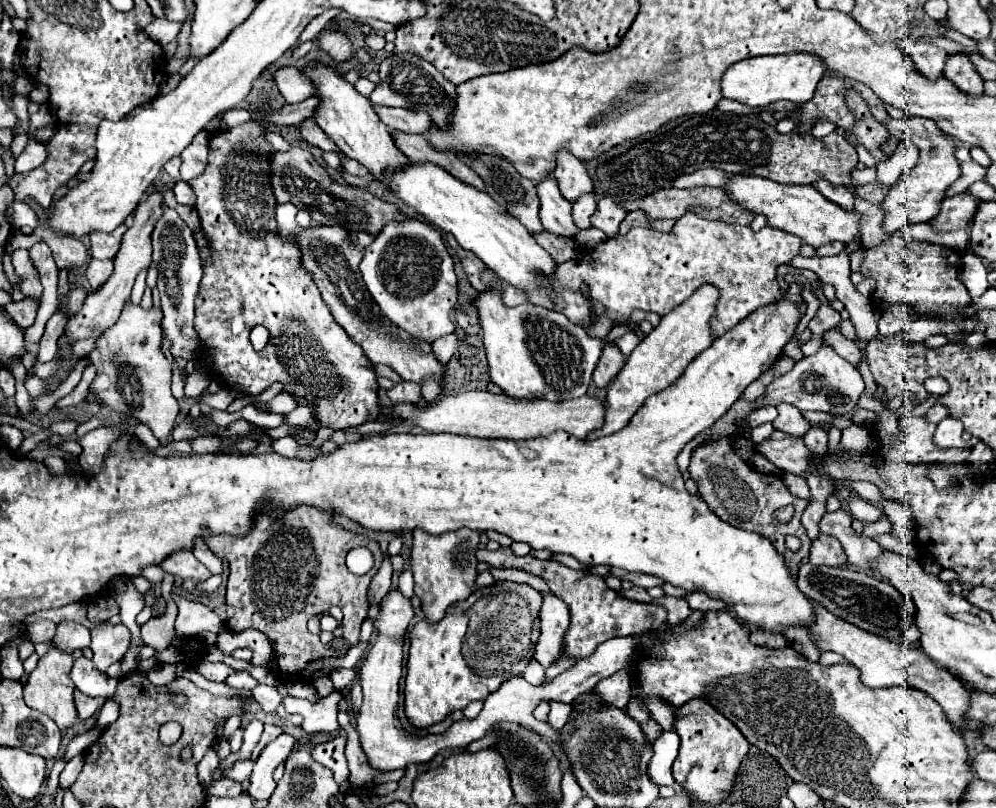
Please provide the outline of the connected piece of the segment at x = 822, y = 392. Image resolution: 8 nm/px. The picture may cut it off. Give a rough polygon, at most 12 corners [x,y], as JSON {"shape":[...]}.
{"shape":[[831,347],[803,357],[757,407],[849,415],[865,383]]}

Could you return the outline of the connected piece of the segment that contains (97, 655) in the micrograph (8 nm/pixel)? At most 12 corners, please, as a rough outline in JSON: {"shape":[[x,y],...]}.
{"shape":[[127,627],[91,631],[99,671],[123,659],[131,643]]}

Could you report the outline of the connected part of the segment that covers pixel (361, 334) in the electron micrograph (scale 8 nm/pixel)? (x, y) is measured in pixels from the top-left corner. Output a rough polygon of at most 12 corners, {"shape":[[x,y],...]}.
{"shape":[[357,233],[297,235],[301,265],[369,361],[407,381],[445,369],[431,345],[381,317],[359,271]]}

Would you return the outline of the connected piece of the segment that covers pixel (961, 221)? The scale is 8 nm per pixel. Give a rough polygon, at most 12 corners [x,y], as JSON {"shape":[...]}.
{"shape":[[945,197],[929,225],[937,233],[965,229],[979,199]]}

